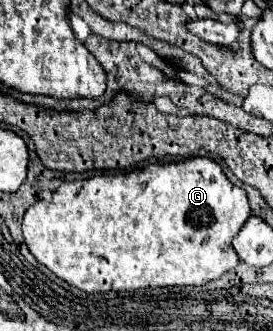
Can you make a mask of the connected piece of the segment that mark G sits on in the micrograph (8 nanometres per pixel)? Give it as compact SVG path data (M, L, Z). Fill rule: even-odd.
M206 157L180 163L150 165L116 175L96 175L62 183L52 201L28 207L22 233L30 253L56 277L87 293L128 291L146 287L204 285L220 279L240 263L230 241L252 215L244 189L232 185L222 167Z

